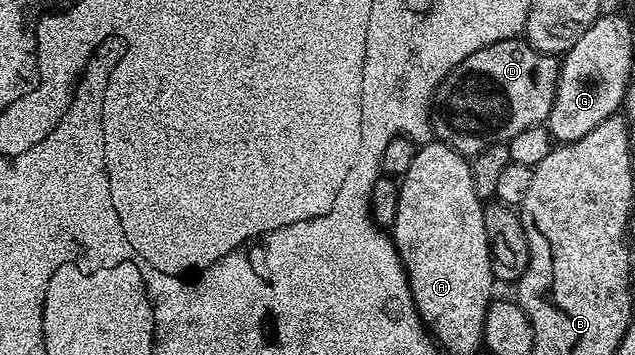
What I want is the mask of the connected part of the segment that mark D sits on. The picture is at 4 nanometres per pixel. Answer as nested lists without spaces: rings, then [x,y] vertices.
[[[521,37],[484,45],[449,72],[433,96],[434,138],[472,159],[489,145],[507,143],[519,131],[548,122],[560,70],[554,54],[540,53]]]

